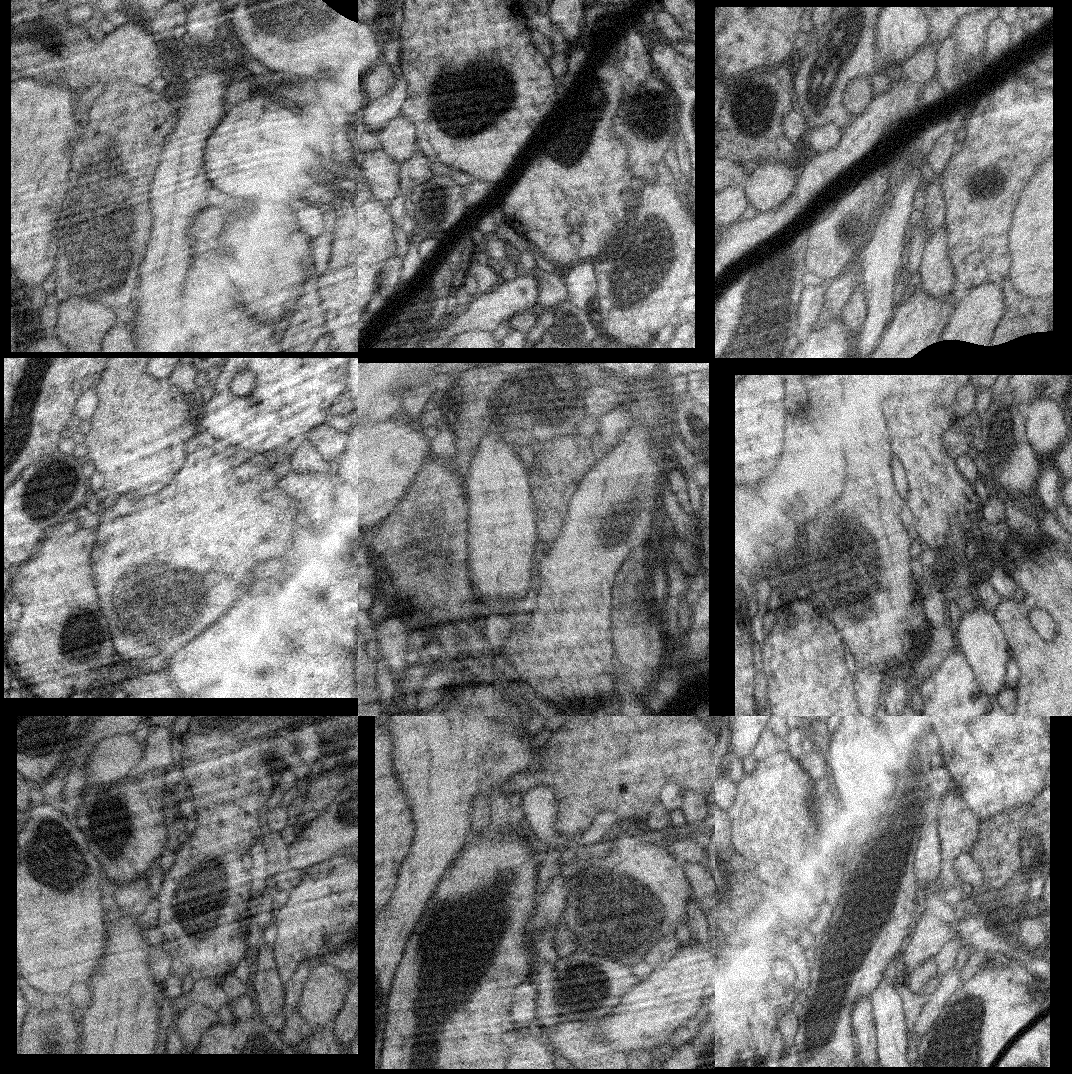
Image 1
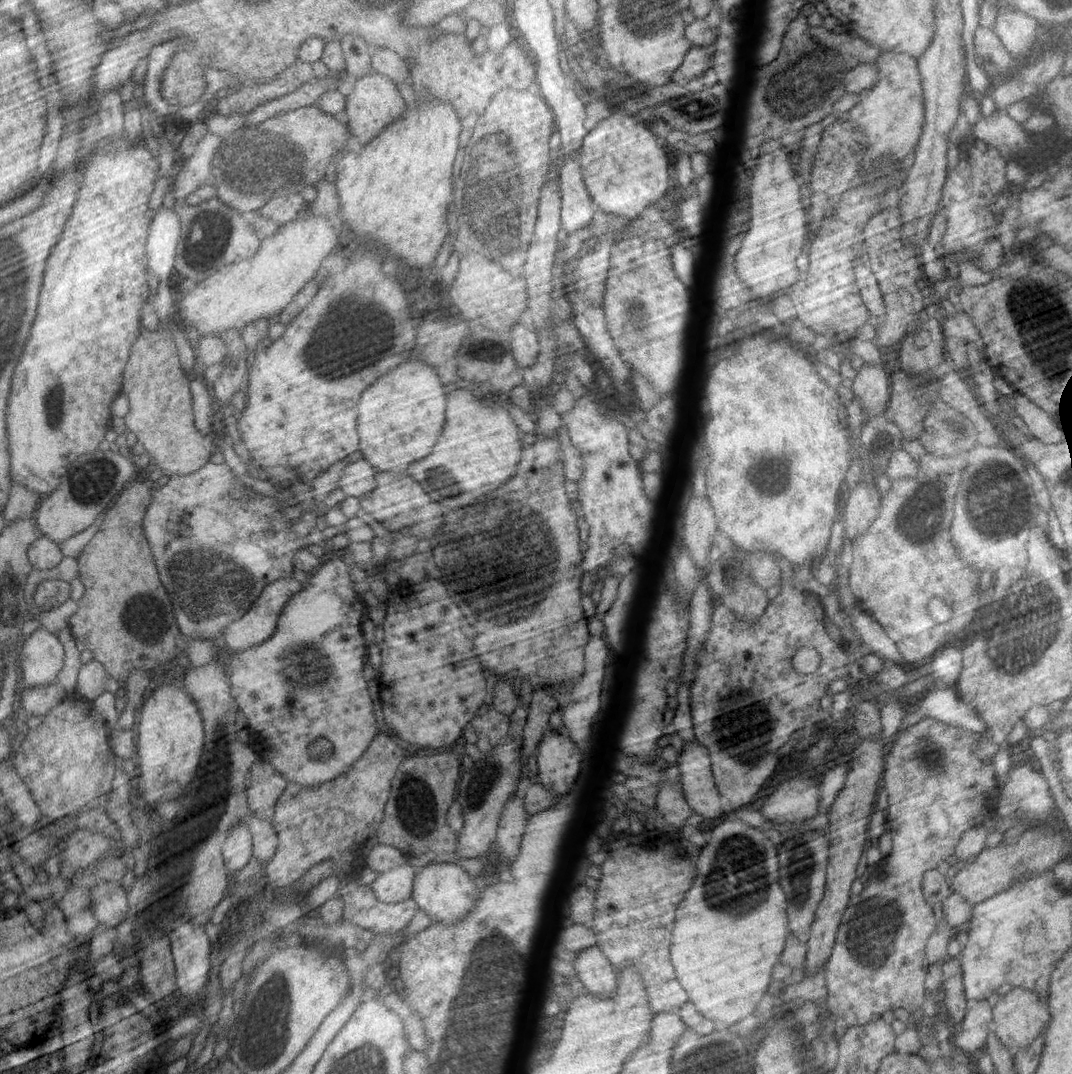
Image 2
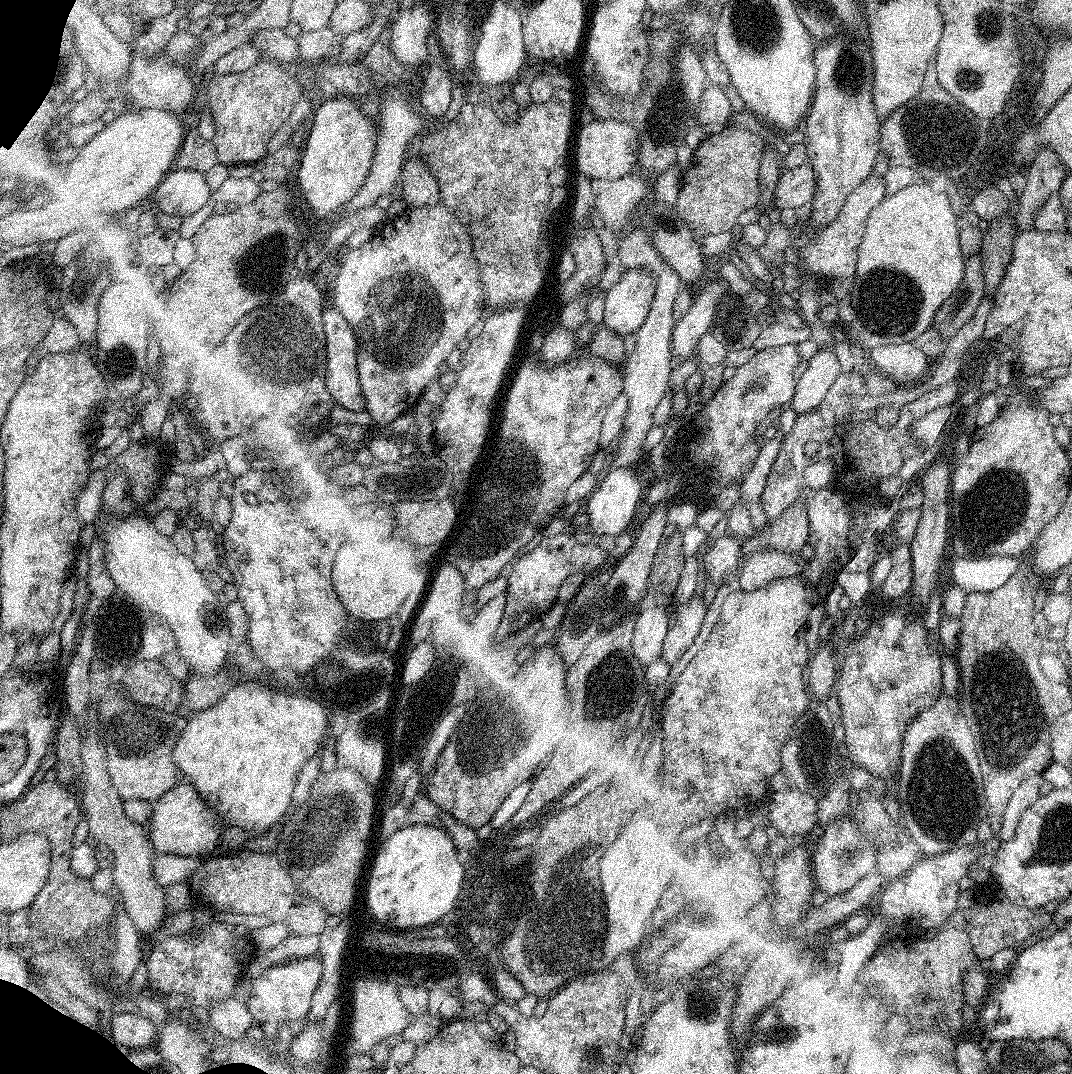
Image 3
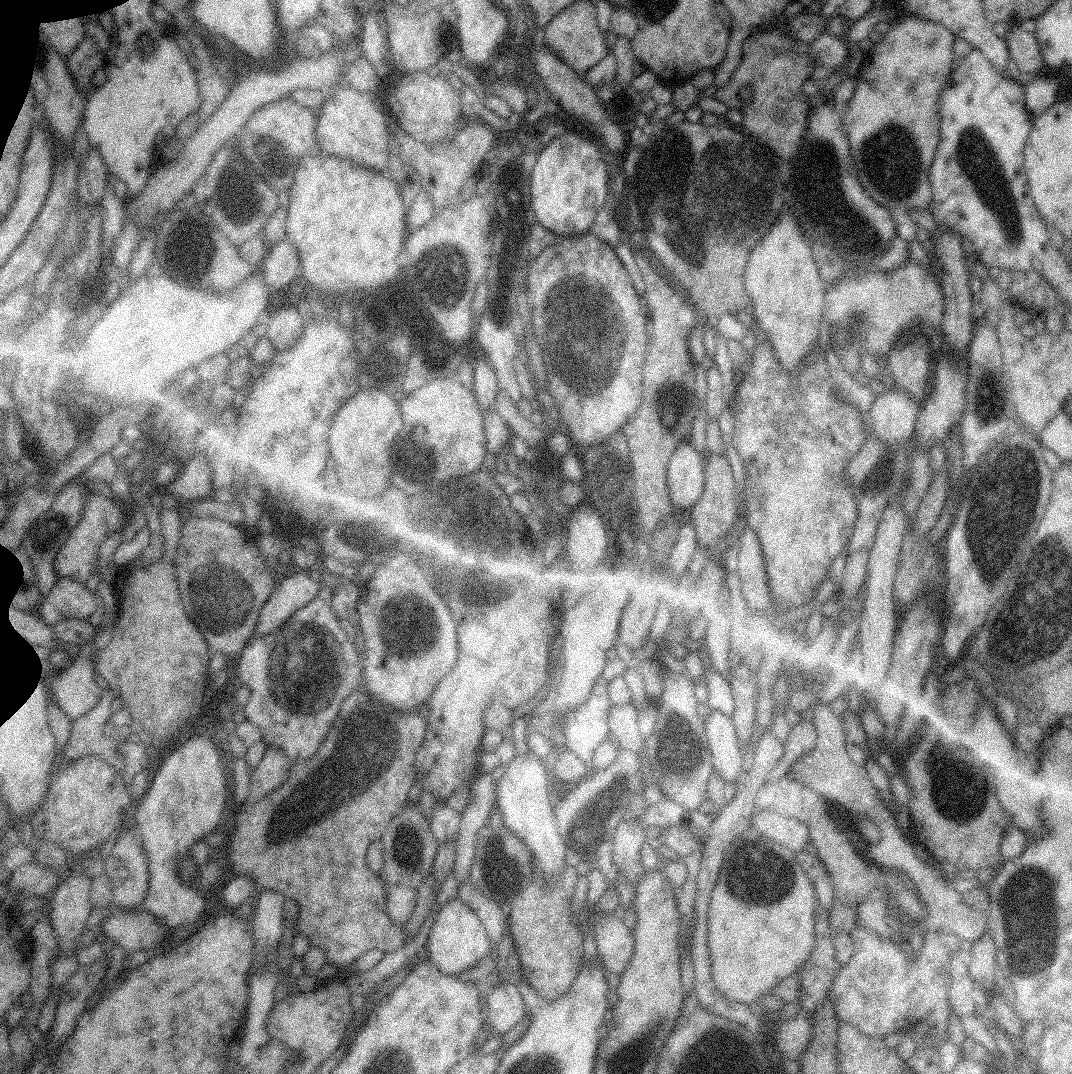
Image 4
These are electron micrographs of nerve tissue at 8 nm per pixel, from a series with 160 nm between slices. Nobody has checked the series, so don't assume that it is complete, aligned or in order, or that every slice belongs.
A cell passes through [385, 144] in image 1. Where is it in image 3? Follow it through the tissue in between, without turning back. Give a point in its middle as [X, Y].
[722, 557]

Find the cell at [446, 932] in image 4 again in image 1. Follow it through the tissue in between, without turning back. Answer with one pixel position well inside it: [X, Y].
[771, 185]

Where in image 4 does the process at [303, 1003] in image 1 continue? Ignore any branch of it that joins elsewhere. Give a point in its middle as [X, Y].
[1065, 1048]

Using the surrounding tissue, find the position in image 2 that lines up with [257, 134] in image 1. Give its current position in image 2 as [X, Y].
[621, 138]

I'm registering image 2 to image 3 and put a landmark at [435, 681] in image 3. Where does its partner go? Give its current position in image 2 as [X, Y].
[555, 358]

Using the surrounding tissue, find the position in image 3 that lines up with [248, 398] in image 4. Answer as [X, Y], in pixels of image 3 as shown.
[243, 543]

